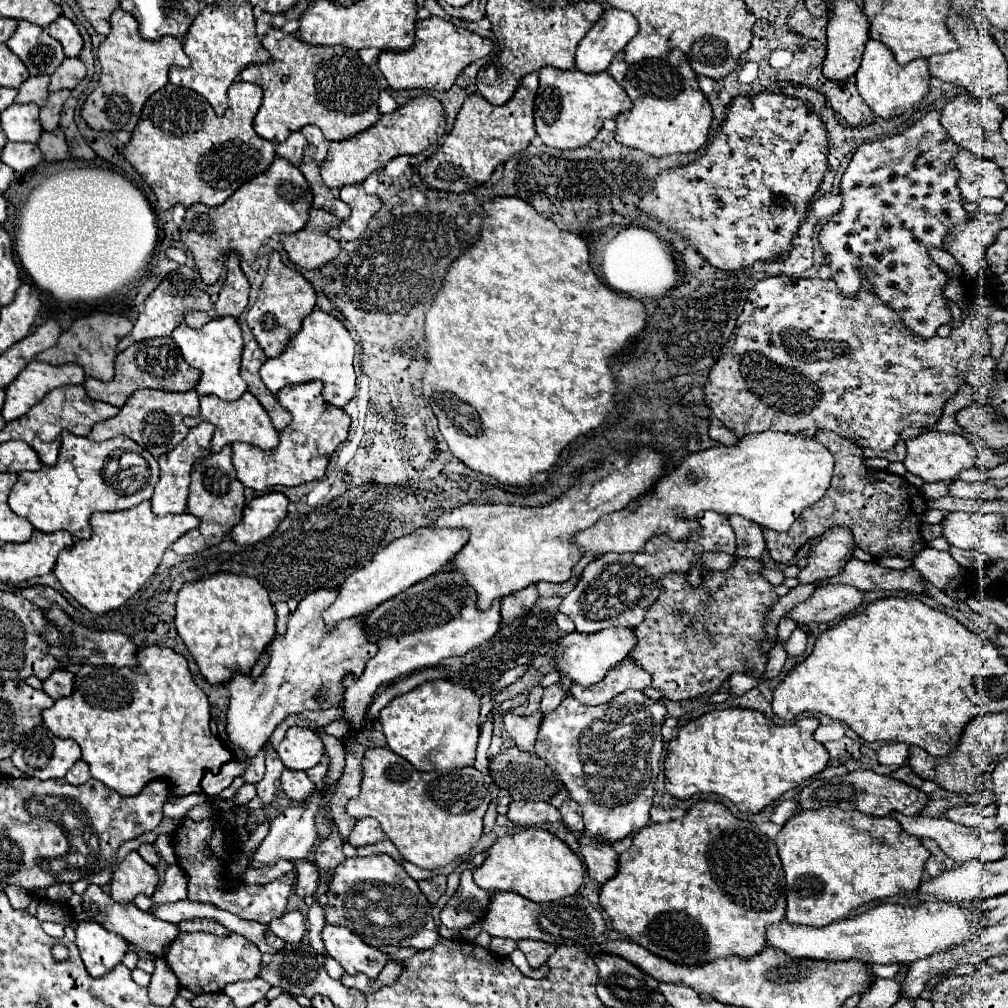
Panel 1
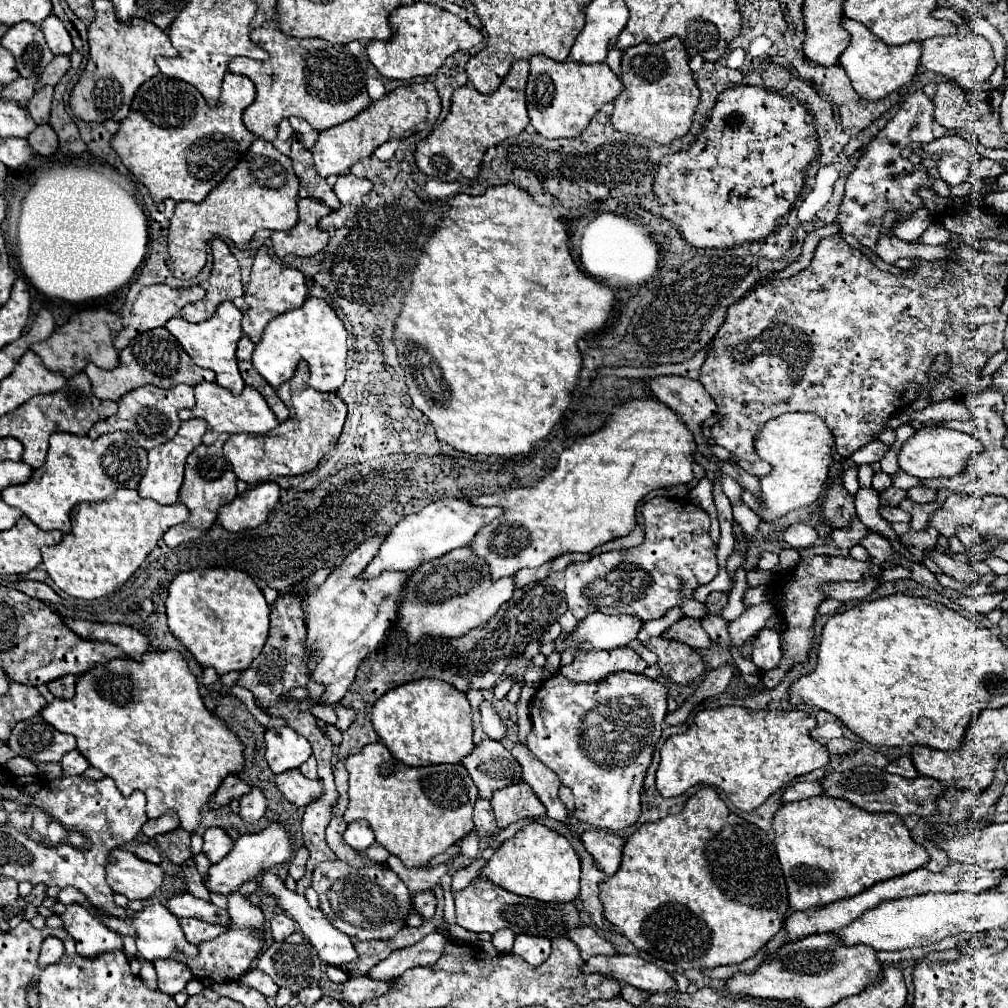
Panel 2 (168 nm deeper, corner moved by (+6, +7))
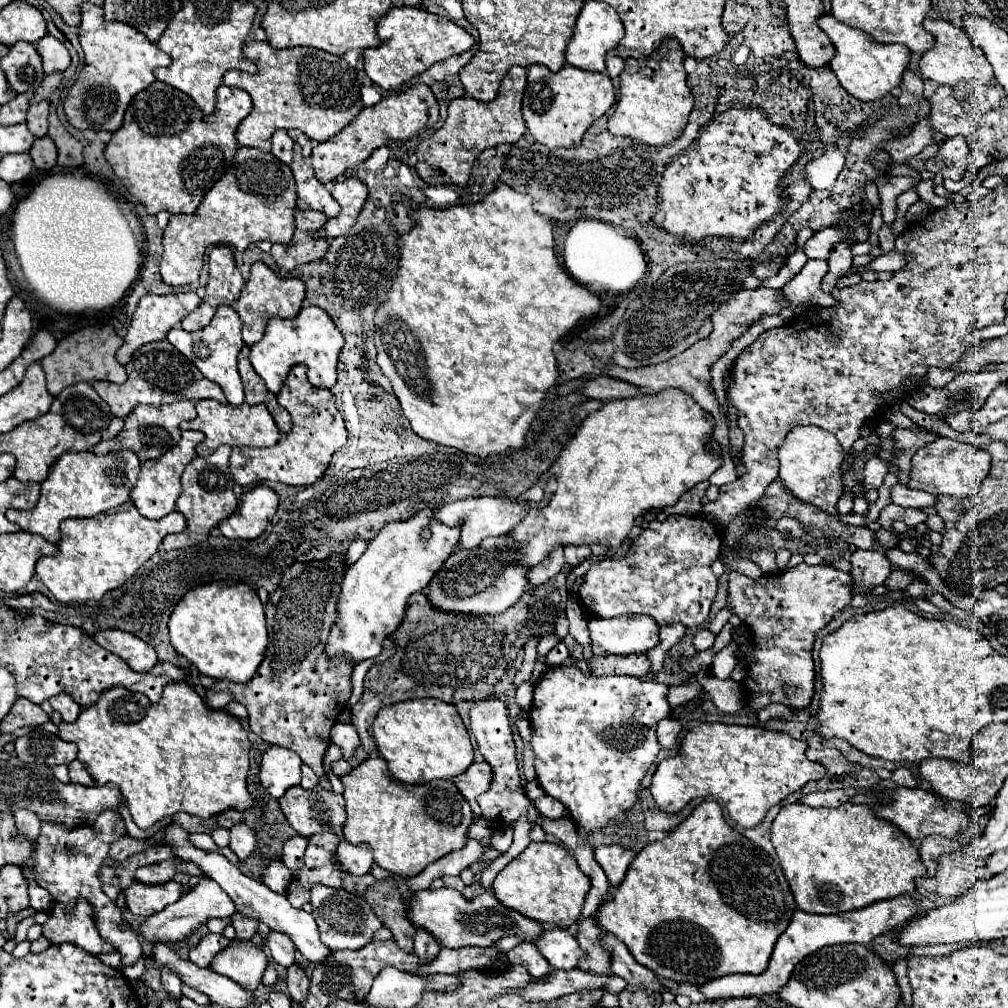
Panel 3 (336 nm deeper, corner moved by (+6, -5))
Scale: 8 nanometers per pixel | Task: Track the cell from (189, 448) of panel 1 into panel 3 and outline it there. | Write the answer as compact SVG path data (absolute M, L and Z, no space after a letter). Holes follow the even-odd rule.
M182 431L182 439L176 447L172 447L170 451L166 451L162 457L152 459L152 461L144 461L142 469L138 473L138 481L130 491L130 499L136 505L136 509L140 511L142 517L146 519L162 519L168 513L174 511L176 507L176 499L180 497L180 477L186 469L186 465L194 459L196 451L194 445L202 443L204 437L198 431Z

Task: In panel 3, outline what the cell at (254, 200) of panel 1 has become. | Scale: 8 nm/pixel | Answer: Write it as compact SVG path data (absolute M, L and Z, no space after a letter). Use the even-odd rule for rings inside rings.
M238 147L232 165L206 193L198 209L192 215L170 217L162 235L162 281L172 287L194 283L204 265L204 249L214 245L234 245L234 249L242 253L248 245L258 241L290 243L294 235L294 209L296 185L290 167L272 153L254 147Z

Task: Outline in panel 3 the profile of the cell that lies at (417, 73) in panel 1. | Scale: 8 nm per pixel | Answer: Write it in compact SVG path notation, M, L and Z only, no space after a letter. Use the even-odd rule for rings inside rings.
M406 5L390 7L386 17L378 21L376 33L380 37L380 47L364 49L362 57L366 75L382 89L396 89L410 81L414 75L426 71L430 65L452 55L460 55L474 45L472 35L448 17L440 17L424 9Z

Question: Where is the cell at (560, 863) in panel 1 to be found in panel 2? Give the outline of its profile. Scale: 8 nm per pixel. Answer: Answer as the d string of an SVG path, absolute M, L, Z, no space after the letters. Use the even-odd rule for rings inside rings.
M528 823L512 839L504 841L494 851L492 859L482 867L480 875L506 891L538 901L574 901L580 895L578 853L566 837L540 823Z

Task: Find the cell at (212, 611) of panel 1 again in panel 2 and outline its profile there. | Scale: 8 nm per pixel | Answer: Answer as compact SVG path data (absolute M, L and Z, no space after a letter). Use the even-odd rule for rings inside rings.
M214 567L214 569L194 569L194 571L176 575L168 587L166 615L168 615L170 631L174 633L176 639L180 639L190 649L198 665L202 669L212 667L216 669L218 675L248 669L268 639L270 607L266 605L264 595L254 583L254 579L238 569Z

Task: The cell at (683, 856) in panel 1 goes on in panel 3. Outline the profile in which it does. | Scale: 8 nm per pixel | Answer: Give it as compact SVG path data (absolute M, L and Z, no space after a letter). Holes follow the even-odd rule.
M706 799L702 801L694 811L692 815L680 823L680 827L676 827L674 831L670 831L666 835L664 841L654 841L650 843L648 847L644 847L636 859L632 861L624 881L620 883L620 887L616 887L614 891L614 901L604 901L600 907L598 907L598 913L596 913L596 919L600 923L602 929L606 929L608 933L616 935L628 949L630 953L634 955L634 959L648 967L650 971L654 971L656 975L660 977L666 977L666 979L672 979L672 981L690 981L690 983L696 983L696 985L702 985L706 983L708 979L718 979L718 977L724 977L724 975L730 975L730 973L750 973L750 975L758 975L762 971L766 971L768 967L768 961L770 961L770 955L772 955L772 949L774 949L774 943L776 939L784 933L784 929L788 927L788 923L792 921L792 915L796 911L796 903L794 903L794 897L792 897L792 891L790 891L790 885L784 877L784 871L780 867L778 861L774 861L764 849L760 849L758 845L752 845L752 841L748 841L746 837L742 837L740 833L736 833L722 817L722 809L716 801L712 799Z

